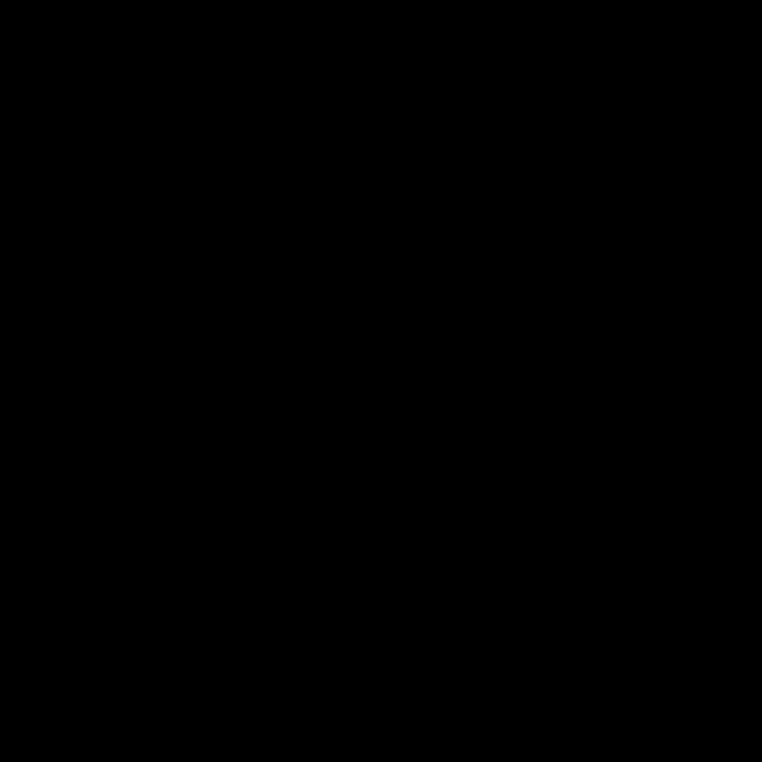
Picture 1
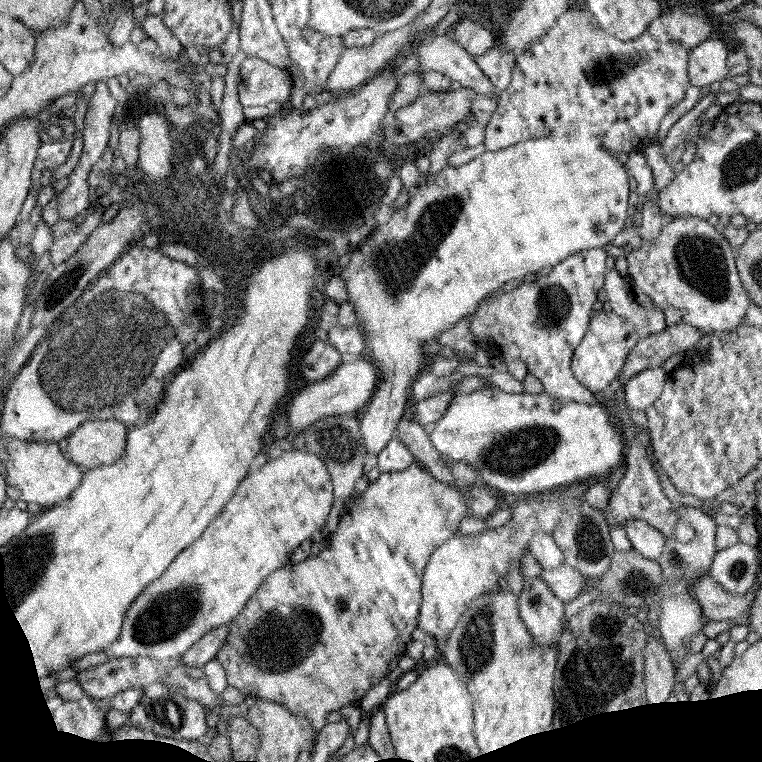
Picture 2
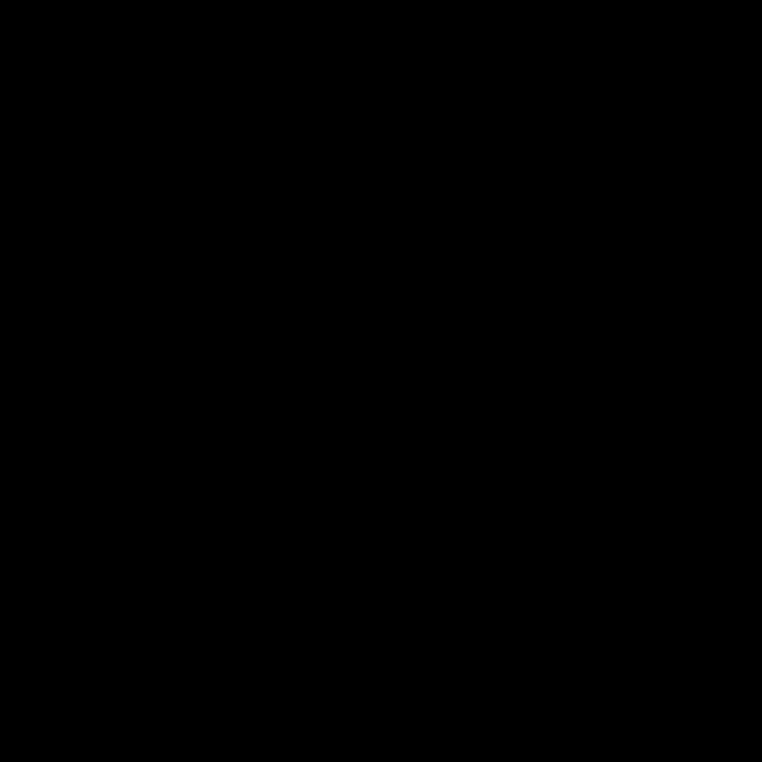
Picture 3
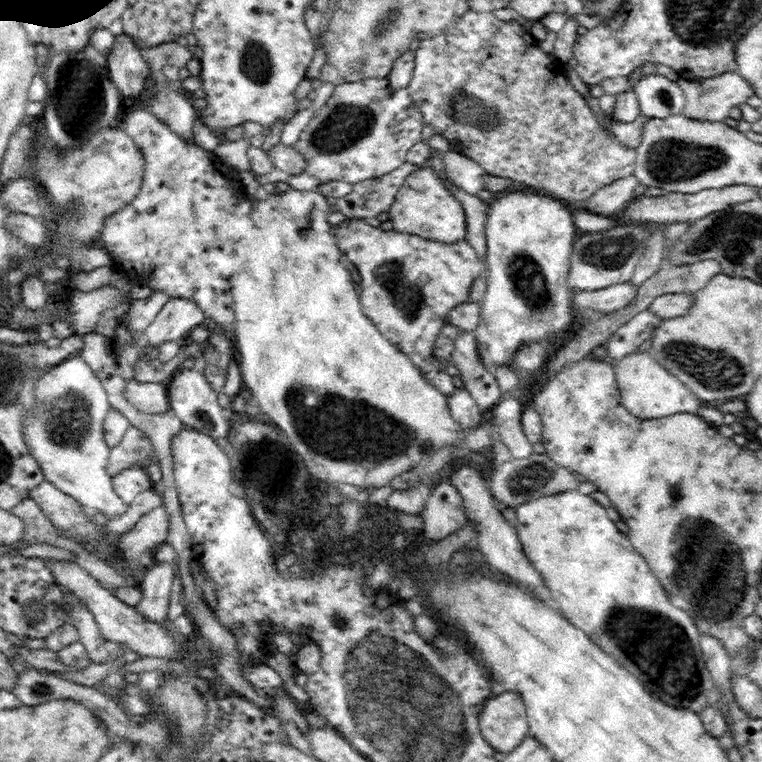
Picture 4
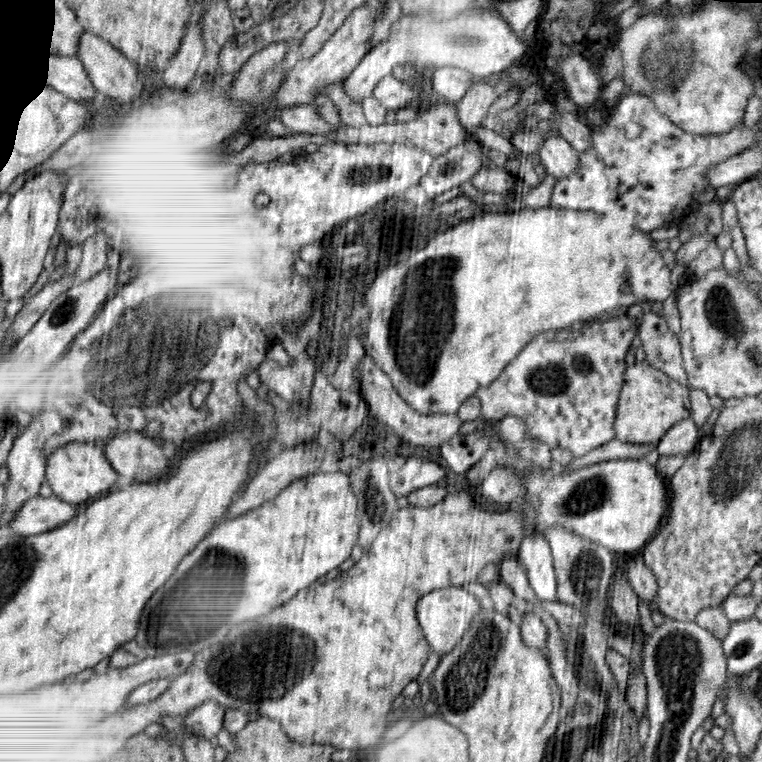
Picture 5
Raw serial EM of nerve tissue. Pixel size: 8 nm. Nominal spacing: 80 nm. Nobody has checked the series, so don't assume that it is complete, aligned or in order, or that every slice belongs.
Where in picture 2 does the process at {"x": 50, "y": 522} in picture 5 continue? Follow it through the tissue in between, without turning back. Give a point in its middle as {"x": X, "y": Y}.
{"x": 0, "y": 530}

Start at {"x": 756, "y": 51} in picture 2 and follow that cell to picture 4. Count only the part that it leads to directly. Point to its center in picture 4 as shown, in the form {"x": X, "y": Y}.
{"x": 172, "y": 52}

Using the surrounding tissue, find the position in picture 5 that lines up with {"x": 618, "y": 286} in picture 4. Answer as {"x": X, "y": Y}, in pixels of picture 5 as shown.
{"x": 557, "y": 592}

